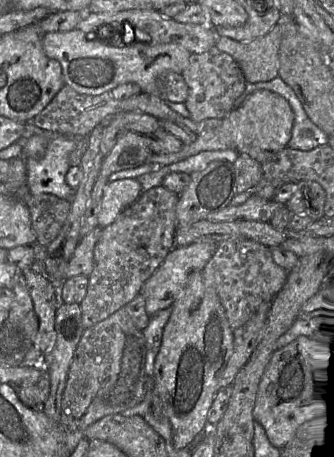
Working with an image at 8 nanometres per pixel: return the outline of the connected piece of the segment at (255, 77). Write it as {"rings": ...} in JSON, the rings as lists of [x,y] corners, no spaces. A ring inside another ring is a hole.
{"rings":[[[275,25],[264,36],[247,42],[217,37],[216,47],[229,54],[240,66],[247,83],[260,83],[278,76],[282,33]]]}

